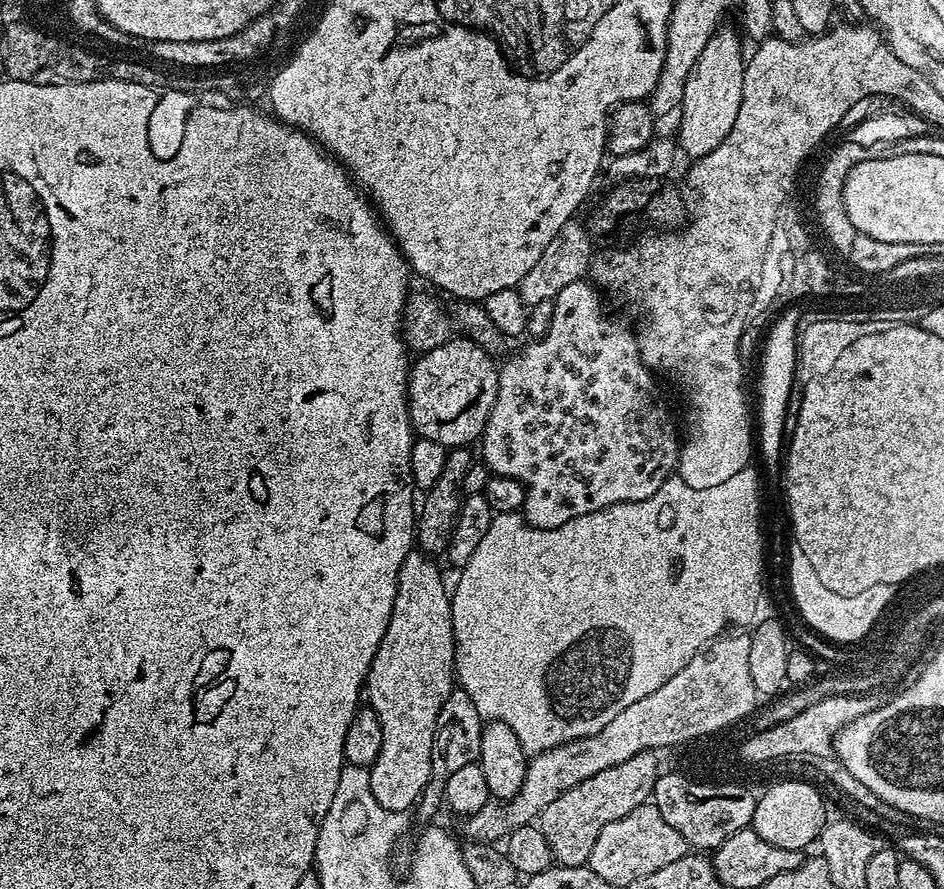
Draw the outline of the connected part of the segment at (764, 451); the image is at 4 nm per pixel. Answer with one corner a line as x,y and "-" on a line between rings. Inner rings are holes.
784,312
772,324
768,337
764,340
764,353
760,356
760,377
756,380
756,392
754,388
754,420
758,425
758,456
764,459
764,464
770,471
779,473
782,468
782,457
786,452
786,428
784,423
789,423
790,408
788,403
794,400
794,385
798,380
798,324
796,328
796,316
792,312

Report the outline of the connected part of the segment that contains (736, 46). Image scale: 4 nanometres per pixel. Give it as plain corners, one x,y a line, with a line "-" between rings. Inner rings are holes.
721,26
702,46
698,62
686,78
682,102
678,109
680,116
680,140
678,148
691,158
710,154
730,134
734,118
738,118
738,106
742,106
742,82
744,81
745,53
740,53
741,37
737,29
-
736,34
738,37
736,37

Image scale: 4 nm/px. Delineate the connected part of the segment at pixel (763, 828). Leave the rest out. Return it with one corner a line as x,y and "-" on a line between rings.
784,780
759,793
750,827
774,846
782,846
786,850
804,850
807,844
817,843
825,823
824,800
819,790
800,780

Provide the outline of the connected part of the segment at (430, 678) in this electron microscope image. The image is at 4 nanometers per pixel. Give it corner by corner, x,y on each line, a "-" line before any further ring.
419,551
409,552
398,574
394,610
374,654
366,681
367,703
378,714
382,728
382,750
368,769
370,790
378,802
391,812
407,813
416,804
431,778
431,756
434,753
434,730
438,714
454,687
456,640
452,637
452,601
449,589
436,569
433,557

